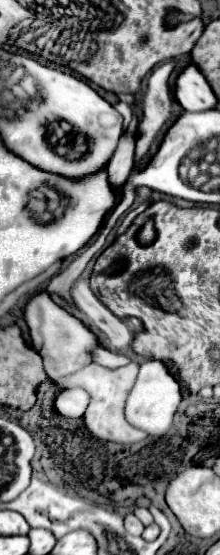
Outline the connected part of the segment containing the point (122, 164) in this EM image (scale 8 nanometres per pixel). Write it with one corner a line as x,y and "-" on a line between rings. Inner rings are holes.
134,133
122,135
122,137
120,137
120,147
116,147
114,159
112,159
110,165
108,165
110,183
112,183
114,187
118,187
120,183
124,183
126,177
128,177
128,173
132,171
132,167
134,167
134,149
136,149

